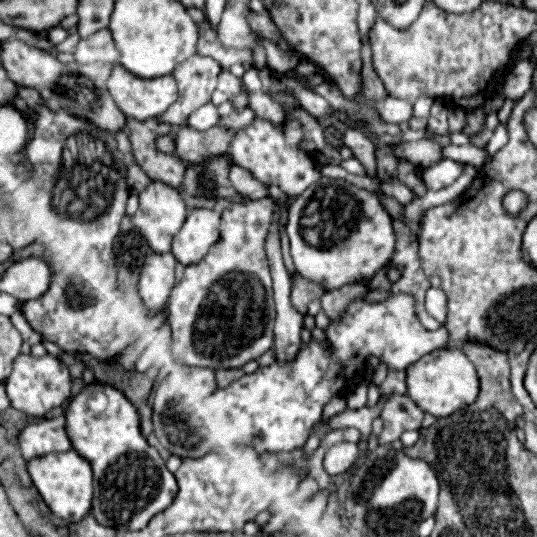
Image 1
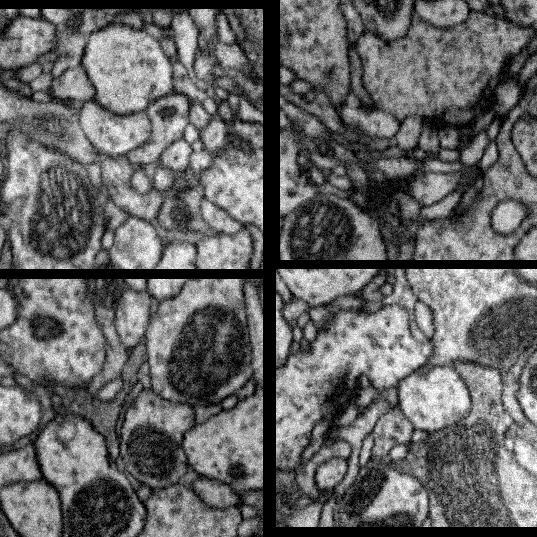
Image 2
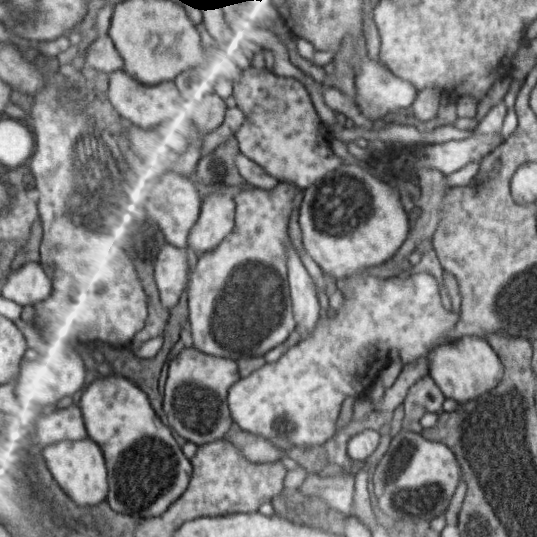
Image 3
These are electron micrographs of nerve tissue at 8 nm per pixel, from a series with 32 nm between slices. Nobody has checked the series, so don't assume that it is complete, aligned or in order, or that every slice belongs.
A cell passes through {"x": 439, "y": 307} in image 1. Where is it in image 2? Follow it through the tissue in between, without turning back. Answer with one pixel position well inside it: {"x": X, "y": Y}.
{"x": 425, "y": 314}

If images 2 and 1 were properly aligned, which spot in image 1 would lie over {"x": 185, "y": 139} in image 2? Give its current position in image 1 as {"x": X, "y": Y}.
{"x": 212, "y": 103}

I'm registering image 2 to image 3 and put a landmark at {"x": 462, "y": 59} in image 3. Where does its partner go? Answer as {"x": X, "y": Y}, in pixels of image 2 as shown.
{"x": 445, "y": 92}

